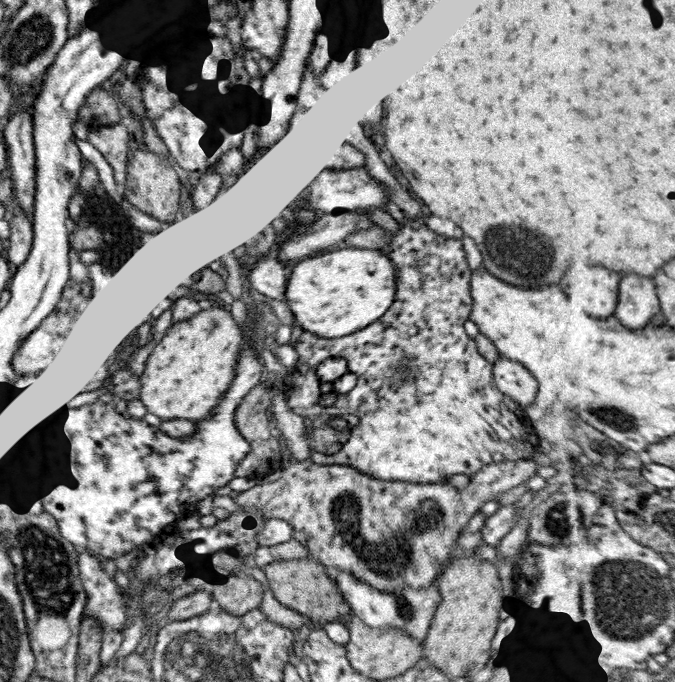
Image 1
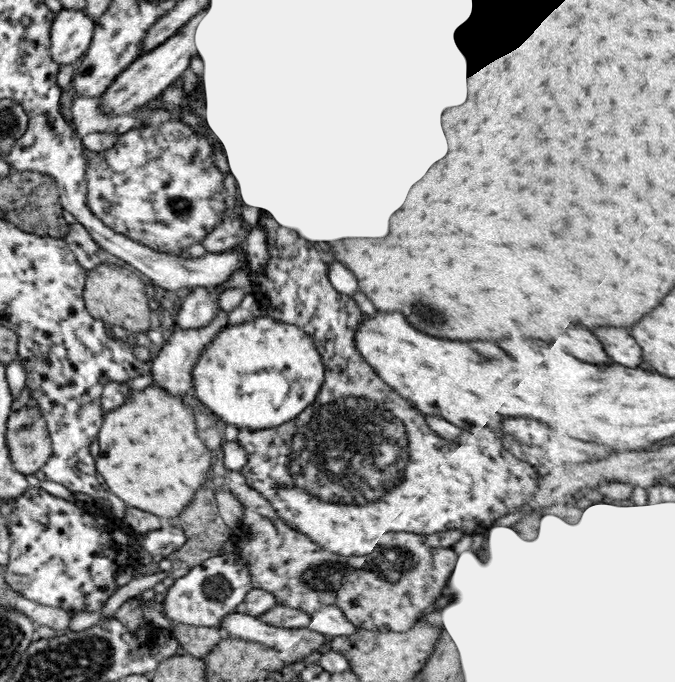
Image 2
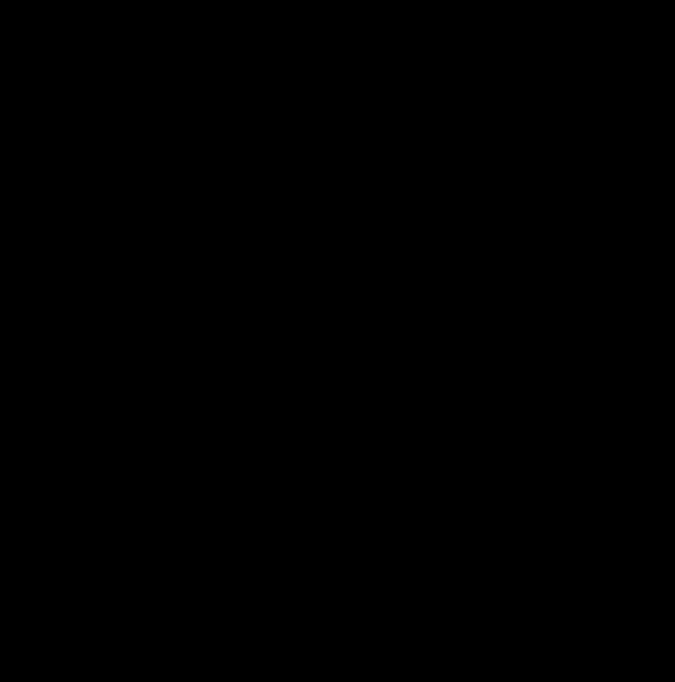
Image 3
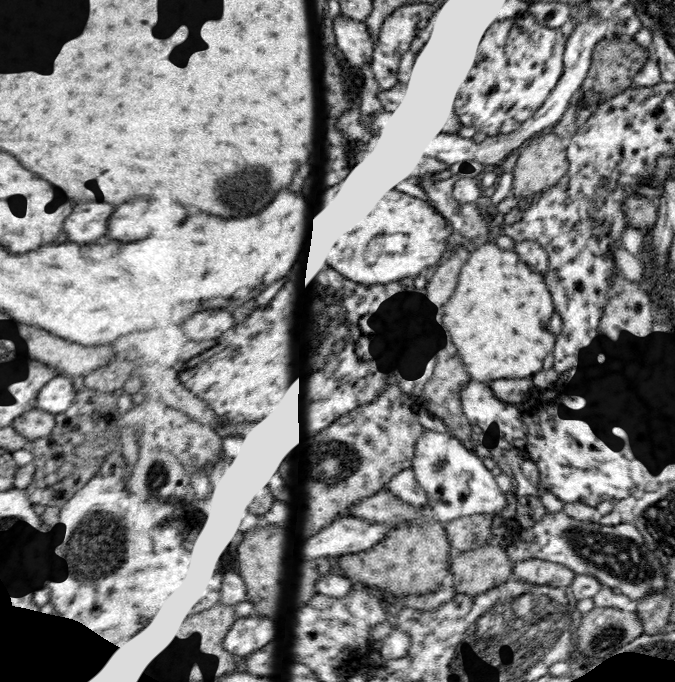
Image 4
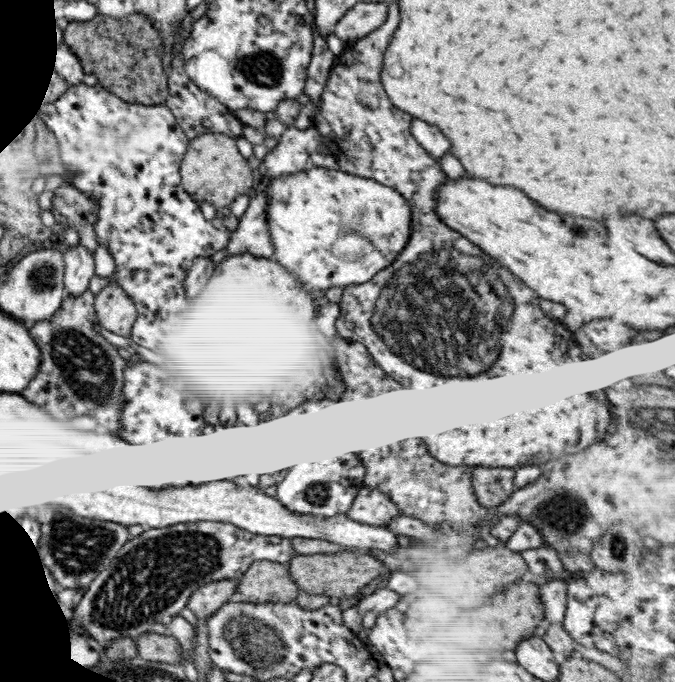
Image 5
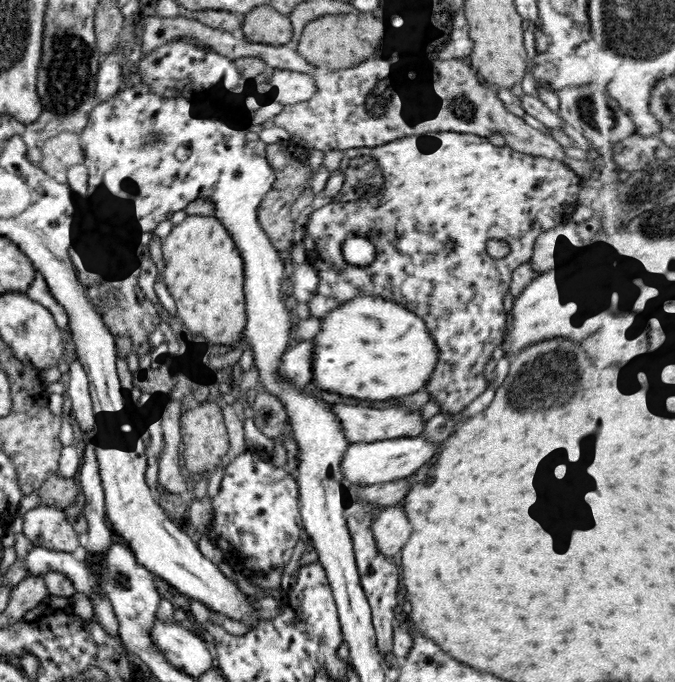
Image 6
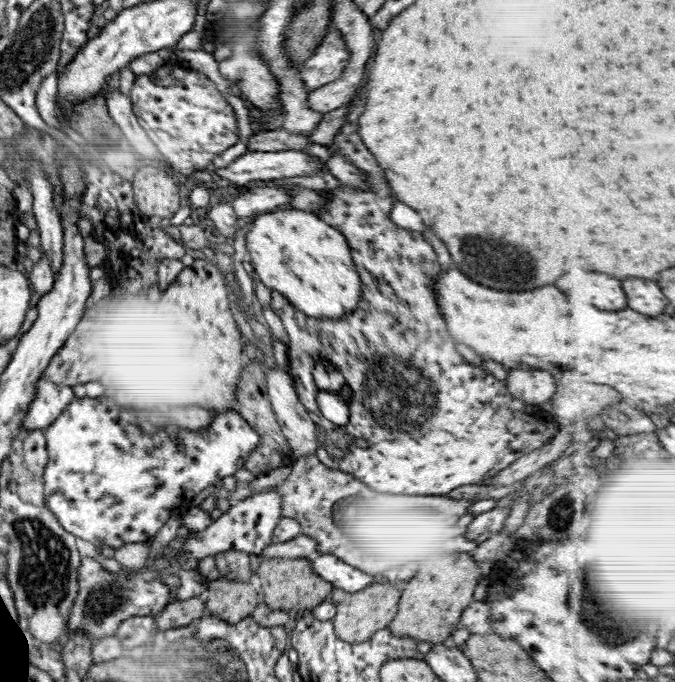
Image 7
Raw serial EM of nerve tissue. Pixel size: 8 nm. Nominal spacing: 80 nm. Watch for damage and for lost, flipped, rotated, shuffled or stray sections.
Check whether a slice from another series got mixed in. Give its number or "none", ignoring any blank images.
none

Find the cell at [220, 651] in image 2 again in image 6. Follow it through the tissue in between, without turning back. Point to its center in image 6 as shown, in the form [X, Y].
[334, 42]

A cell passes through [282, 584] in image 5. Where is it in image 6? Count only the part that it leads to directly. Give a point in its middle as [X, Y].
[265, 24]

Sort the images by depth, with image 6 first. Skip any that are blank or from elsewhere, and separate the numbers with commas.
6, 1, 7, 4, 2, 5

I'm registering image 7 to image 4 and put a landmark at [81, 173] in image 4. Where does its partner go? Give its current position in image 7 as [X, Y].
[643, 255]

